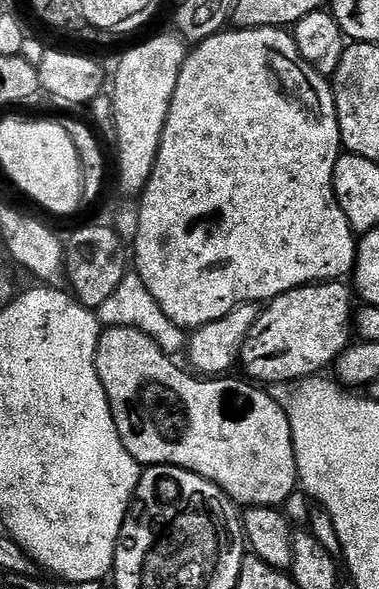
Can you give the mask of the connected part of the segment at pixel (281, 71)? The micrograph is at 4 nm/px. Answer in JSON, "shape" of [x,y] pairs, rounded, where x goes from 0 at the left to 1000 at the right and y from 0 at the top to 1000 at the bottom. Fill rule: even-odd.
{"shape":[[[602,48],[588,56],[565,58],[551,68],[522,73],[496,90],[488,109],[478,115],[478,129],[456,156],[446,197],[435,204],[435,224],[425,231],[409,284],[393,312],[380,319],[361,343],[369,385],[361,387],[361,404],[351,416],[351,458],[380,477],[396,501],[414,509],[435,537],[483,560],[512,564],[528,553],[583,543],[631,520],[702,516],[718,506],[781,492],[786,486],[913,474],[937,453],[942,399],[884,338],[879,292],[897,260],[894,199],[876,141],[855,127],[839,126],[799,100],[776,63],[755,49]]]}

